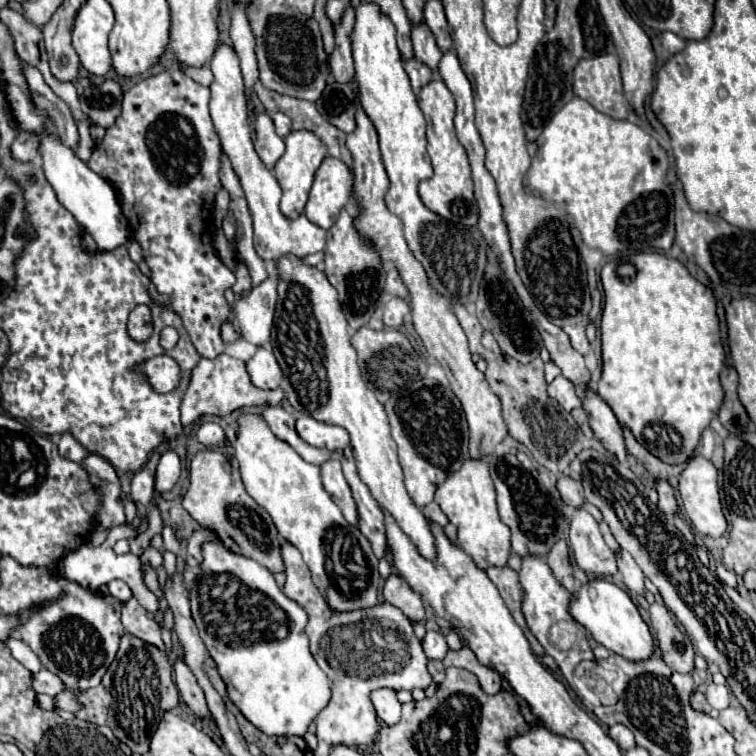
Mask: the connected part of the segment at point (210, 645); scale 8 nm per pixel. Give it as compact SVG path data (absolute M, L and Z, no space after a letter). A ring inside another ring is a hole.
M219 540L203 544L203 558L205 558L205 560L203 560L203 564L201 564L201 574L197 576L197 580L195 580L193 588L191 588L191 612L193 612L193 620L195 620L197 628L199 628L199 636L201 636L201 640L205 642L205 646L207 646L211 658L215 660L217 670L219 670L219 674L223 676L223 682L227 684L227 694L229 694L229 698L231 698L233 704L243 712L243 716L245 716L253 726L257 726L261 732L265 732L265 734L269 734L269 736L303 736L303 734L307 732L309 724L311 724L311 722L315 720L315 716L327 706L327 702L329 702L329 698L331 698L331 690L327 688L327 676L323 676L323 670L317 666L315 658L313 658L311 652L309 652L307 634L305 634L305 626L307 626L307 614L305 614L305 610L303 610L295 600L287 598L287 596L277 588L275 578L273 578L273 574L271 574L267 568L263 568L261 564L257 564L257 562L251 560L251 558L233 554L231 550L223 548L223 544L219 544ZM241 588L243 588L243 594L249 594L249 598L251 598L251 600L247 600L245 604L239 602L239 598L241 598L241 596L239 596L239 590L241 590Z

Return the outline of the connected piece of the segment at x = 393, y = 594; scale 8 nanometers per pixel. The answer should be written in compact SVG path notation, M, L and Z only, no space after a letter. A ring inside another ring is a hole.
M391 574L385 580L383 596L389 604L397 606L411 622L419 622L419 620L425 618L425 608L423 608L421 594L415 592L399 574Z

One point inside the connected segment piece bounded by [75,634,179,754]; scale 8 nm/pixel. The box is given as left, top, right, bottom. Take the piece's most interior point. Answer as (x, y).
(138, 687)

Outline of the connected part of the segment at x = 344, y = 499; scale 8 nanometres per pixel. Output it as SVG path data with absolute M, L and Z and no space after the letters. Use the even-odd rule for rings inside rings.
M329 460L329 462L321 464L321 482L323 482L323 488L327 490L327 494L333 498L333 502L341 508L345 520L349 524L357 526L357 508L355 508L351 488L343 476L339 460Z

